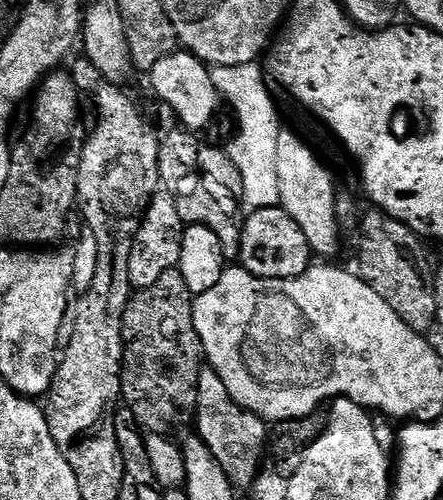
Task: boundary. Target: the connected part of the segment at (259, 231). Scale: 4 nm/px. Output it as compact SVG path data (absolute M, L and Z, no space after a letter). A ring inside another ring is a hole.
M267 208L247 213L240 230L239 267L258 278L285 280L301 276L313 260L314 253L306 242L306 234L298 230L298 222L287 216L283 208Z

